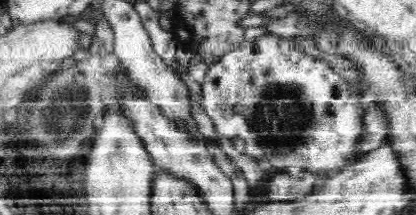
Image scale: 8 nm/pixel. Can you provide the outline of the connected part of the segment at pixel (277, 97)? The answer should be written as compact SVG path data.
M268 33L245 41L224 55L206 58L205 64L206 61L208 69L201 84L201 104L218 133L230 139L240 153L248 153L256 159L266 157L275 169L329 169L330 174L352 163L348 157L352 157L354 143L360 135L362 117L358 95L350 95L348 83L324 61L298 52L290 38Z

